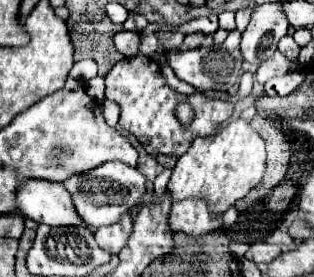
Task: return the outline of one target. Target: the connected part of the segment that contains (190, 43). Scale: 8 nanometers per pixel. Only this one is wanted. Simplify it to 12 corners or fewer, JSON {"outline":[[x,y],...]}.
{"outline":[[191,33],[173,51],[195,49],[203,43],[203,33]]}

